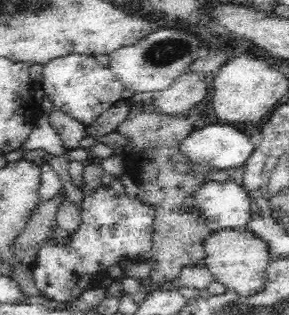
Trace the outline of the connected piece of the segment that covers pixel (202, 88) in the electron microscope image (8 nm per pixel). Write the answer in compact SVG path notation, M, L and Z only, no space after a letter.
M181 74L179 79L176 79L173 85L169 86L169 89L153 94L151 107L161 115L176 116L199 106L206 93L207 80L202 80L199 74Z

